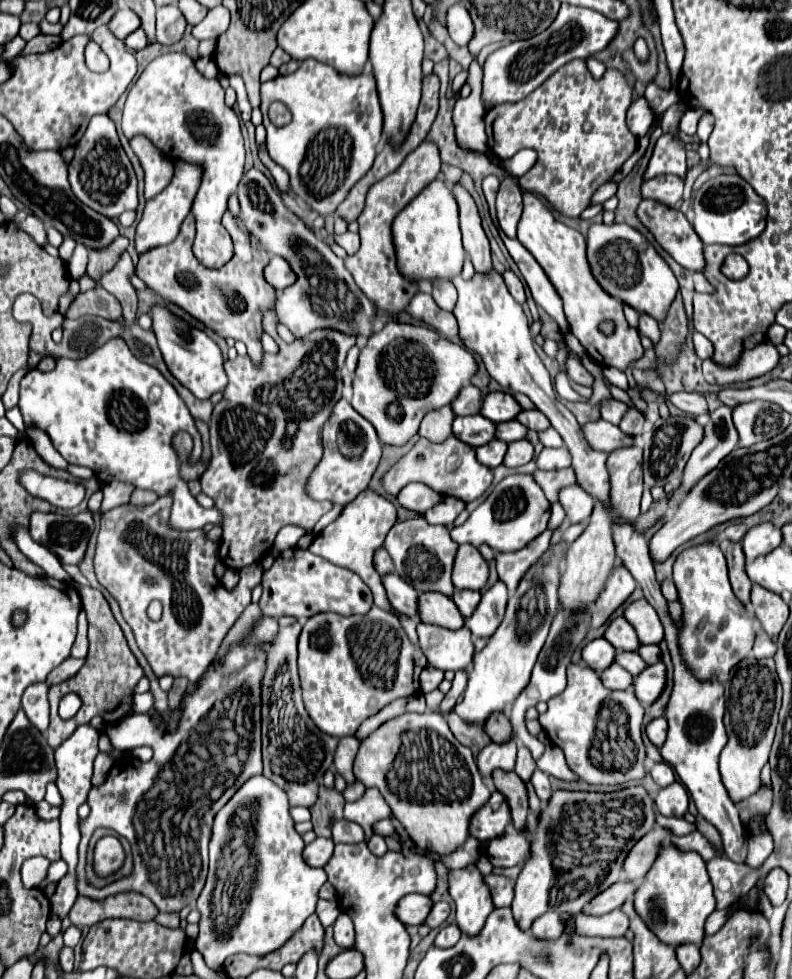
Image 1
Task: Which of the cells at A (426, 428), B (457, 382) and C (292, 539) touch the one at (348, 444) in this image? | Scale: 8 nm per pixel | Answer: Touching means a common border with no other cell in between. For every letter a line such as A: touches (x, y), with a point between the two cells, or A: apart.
A: apart
B: touches (364, 418)
C: apart

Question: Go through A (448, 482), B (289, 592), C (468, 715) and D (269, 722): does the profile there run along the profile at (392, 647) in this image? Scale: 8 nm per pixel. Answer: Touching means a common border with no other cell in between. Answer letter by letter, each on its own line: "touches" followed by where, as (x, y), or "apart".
A: apart
B: touches (339, 613)
C: apart
D: touches (302, 696)

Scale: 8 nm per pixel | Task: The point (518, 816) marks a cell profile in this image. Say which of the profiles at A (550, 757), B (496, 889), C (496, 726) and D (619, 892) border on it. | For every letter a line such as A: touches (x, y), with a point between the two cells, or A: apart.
A: apart
B: apart
C: apart
D: apart

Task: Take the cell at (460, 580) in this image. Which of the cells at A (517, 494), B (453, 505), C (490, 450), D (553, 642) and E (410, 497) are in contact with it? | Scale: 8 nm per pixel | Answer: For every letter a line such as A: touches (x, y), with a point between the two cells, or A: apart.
A: touches (469, 544)
B: apart
C: apart
D: apart
E: apart

